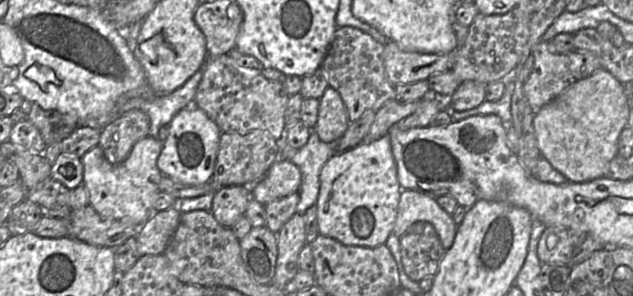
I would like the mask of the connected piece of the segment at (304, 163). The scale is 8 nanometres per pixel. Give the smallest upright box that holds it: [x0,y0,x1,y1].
[277,128,337,215]

